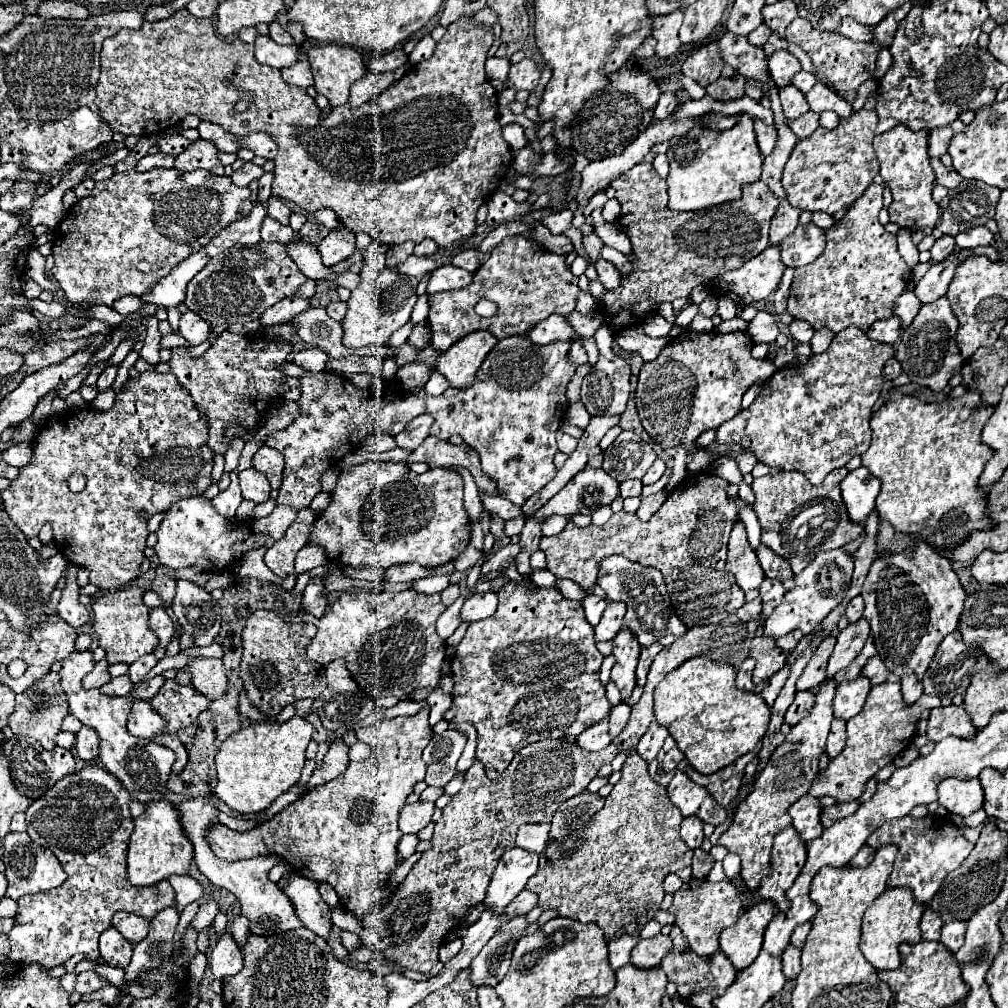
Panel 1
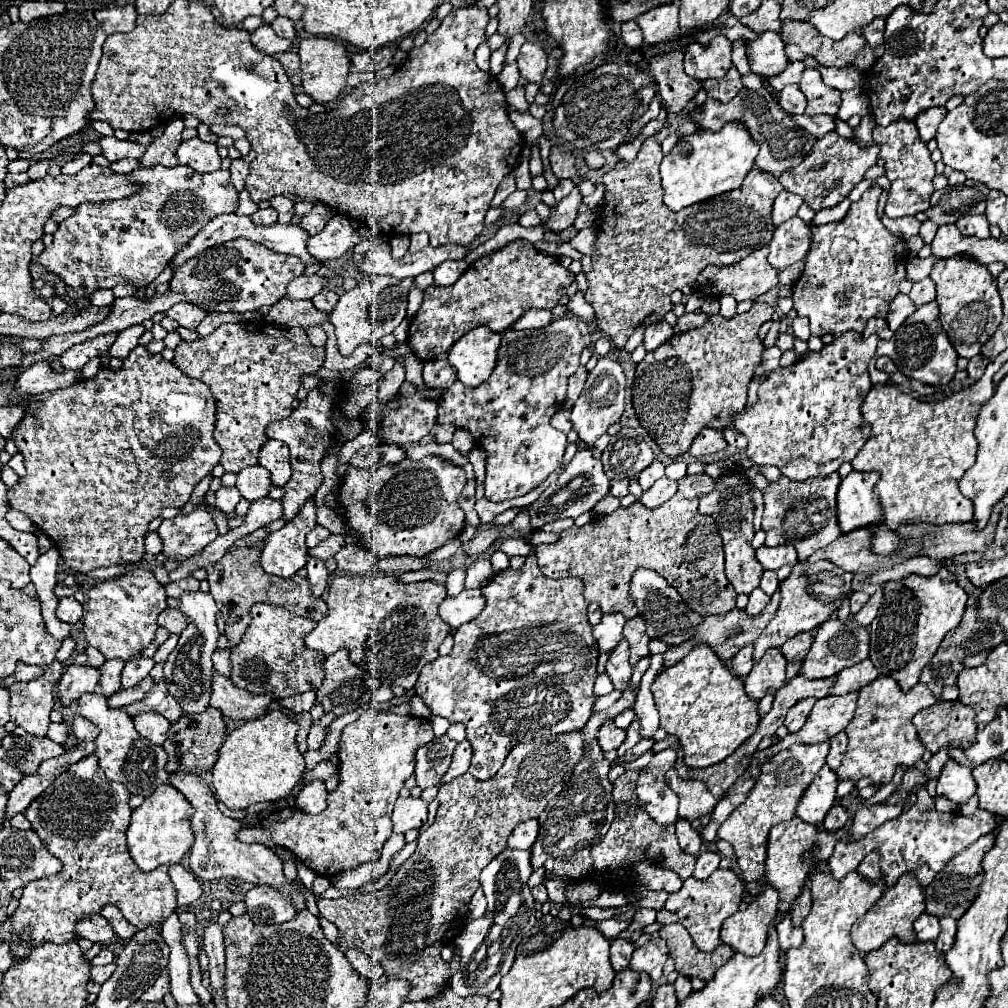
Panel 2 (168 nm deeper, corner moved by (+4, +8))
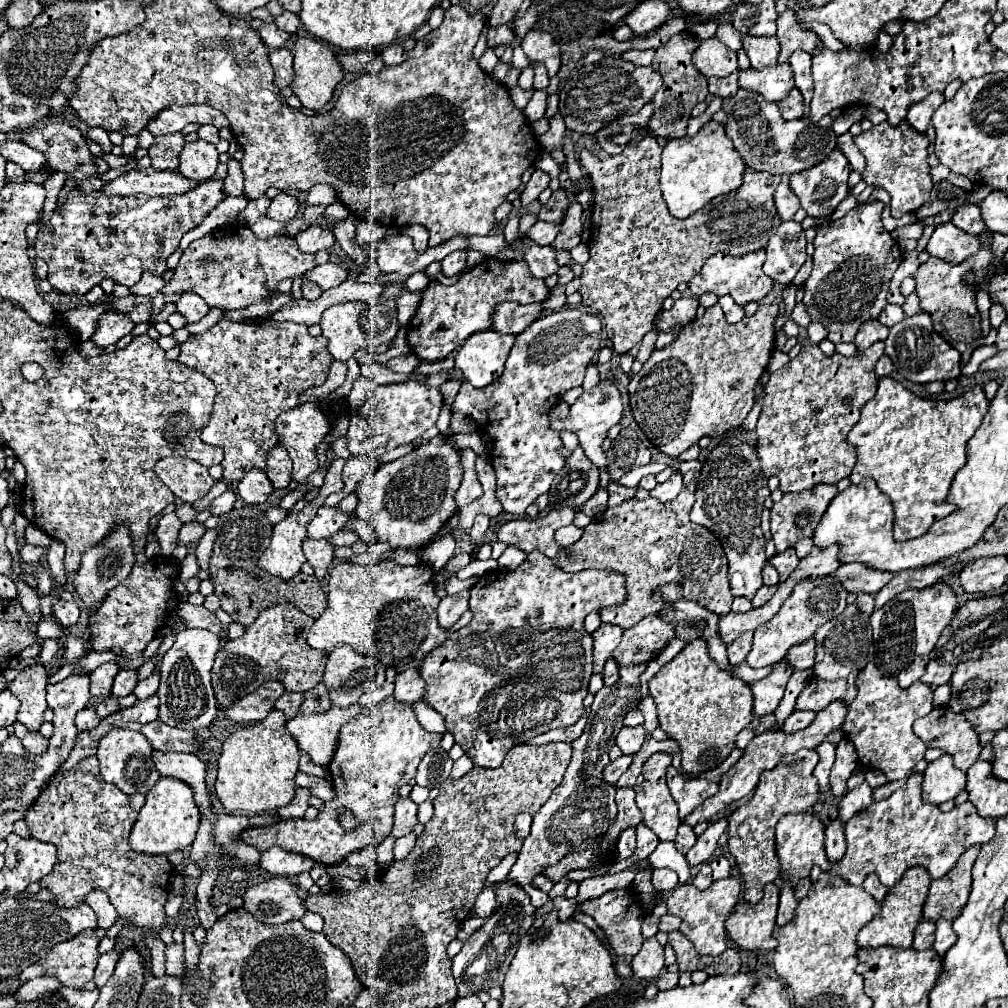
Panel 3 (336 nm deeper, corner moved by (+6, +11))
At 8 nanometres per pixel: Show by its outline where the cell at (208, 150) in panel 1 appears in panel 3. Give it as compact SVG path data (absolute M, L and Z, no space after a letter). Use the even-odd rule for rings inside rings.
M196 140L182 148L178 170L186 178L194 178L200 182L208 180L214 176L216 166L218 166L218 152L216 152L214 144Z

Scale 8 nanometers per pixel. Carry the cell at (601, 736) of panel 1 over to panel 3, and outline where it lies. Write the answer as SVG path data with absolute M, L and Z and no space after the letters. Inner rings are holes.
M636 726L636 728L622 728L620 734L616 736L616 746L624 752L624 754L636 754L640 750L640 746L644 744L648 732L644 726Z

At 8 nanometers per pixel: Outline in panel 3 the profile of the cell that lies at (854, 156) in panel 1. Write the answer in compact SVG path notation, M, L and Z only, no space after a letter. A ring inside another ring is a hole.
M834 150L820 166L794 174L790 178L790 188L800 198L808 216L826 218L848 196L848 174L850 166L846 156Z

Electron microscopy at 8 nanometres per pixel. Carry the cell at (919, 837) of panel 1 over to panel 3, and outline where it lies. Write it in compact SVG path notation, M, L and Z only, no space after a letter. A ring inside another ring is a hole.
M914 773L906 786L896 790L890 798L874 802L852 816L846 824L848 854L844 854L844 862L840 862L840 866L834 866L834 874L852 882L852 886L862 886L868 874L878 874L886 888L892 888L912 866L924 866L932 878L940 878L954 868L958 858L970 846L992 840L996 822L992 818L978 816L970 802L954 806L950 812L940 812L938 806L924 804L920 798L922 780L922 773Z

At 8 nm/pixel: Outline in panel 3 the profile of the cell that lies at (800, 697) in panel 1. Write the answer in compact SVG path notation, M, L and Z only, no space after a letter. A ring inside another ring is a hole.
M792 712L792 714L786 718L782 730L784 730L786 734L792 734L792 732L798 732L798 730L804 730L804 728L808 728L808 726L812 724L814 716L816 716L816 714L812 714L812 712Z

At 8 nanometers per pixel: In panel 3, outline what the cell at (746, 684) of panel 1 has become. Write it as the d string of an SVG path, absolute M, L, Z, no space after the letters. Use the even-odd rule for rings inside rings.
M752 632L740 634L734 642L728 644L728 660L730 660L730 664L734 664L734 666L742 664L746 660L750 648L752 648Z

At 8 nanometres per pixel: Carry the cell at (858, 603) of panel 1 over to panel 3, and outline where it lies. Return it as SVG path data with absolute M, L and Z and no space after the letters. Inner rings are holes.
M858 594L856 606L858 606L860 612L872 614L872 610L874 610L874 596L872 596L872 594Z

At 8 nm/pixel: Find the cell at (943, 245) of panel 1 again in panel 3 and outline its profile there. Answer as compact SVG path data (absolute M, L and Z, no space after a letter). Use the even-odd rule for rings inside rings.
M952 222L938 226L926 246L930 256L944 258L950 264L960 264L974 256L978 250L982 250L978 236L964 234L964 230L952 226Z

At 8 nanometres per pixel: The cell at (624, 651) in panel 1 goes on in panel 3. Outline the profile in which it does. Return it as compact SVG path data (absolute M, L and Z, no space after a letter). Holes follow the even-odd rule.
M612 658L606 662L604 672L602 672L602 678L604 678L604 684L606 684L606 686L616 684L616 680L620 678L620 674L618 674L618 664L616 664L616 662L612 662Z

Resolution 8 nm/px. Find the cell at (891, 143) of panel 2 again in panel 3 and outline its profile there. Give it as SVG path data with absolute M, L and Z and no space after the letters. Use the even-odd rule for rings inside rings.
M882 122L874 126L868 132L862 132L854 138L860 152L866 156L866 168L862 172L862 180L872 188L884 188L892 202L892 216L900 218L906 212L916 212L932 192L932 178L930 178L930 166L928 166L928 138L926 134L920 134L908 126L908 122L902 122L900 126L890 126L888 122Z

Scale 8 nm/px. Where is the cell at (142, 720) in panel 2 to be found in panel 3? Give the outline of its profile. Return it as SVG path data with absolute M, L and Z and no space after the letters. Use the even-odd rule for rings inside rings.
M160 720L144 724L140 732L148 738L148 742L154 750L188 752L188 754L198 754L202 750L202 742L196 738L194 732L166 726Z

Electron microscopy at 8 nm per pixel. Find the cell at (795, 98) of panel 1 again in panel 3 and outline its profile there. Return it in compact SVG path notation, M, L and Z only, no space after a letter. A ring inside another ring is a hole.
M792 88L788 98L784 98L784 102L780 102L778 106L780 106L780 112L786 120L794 120L794 118L804 116L804 98L798 88Z

